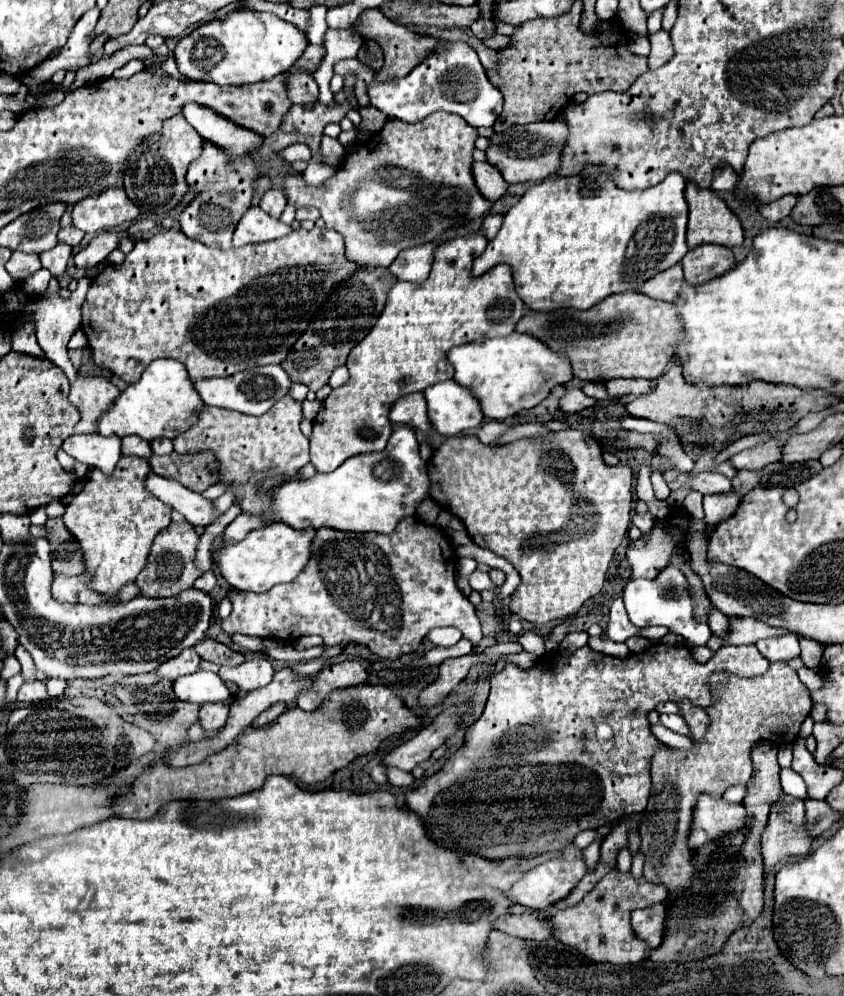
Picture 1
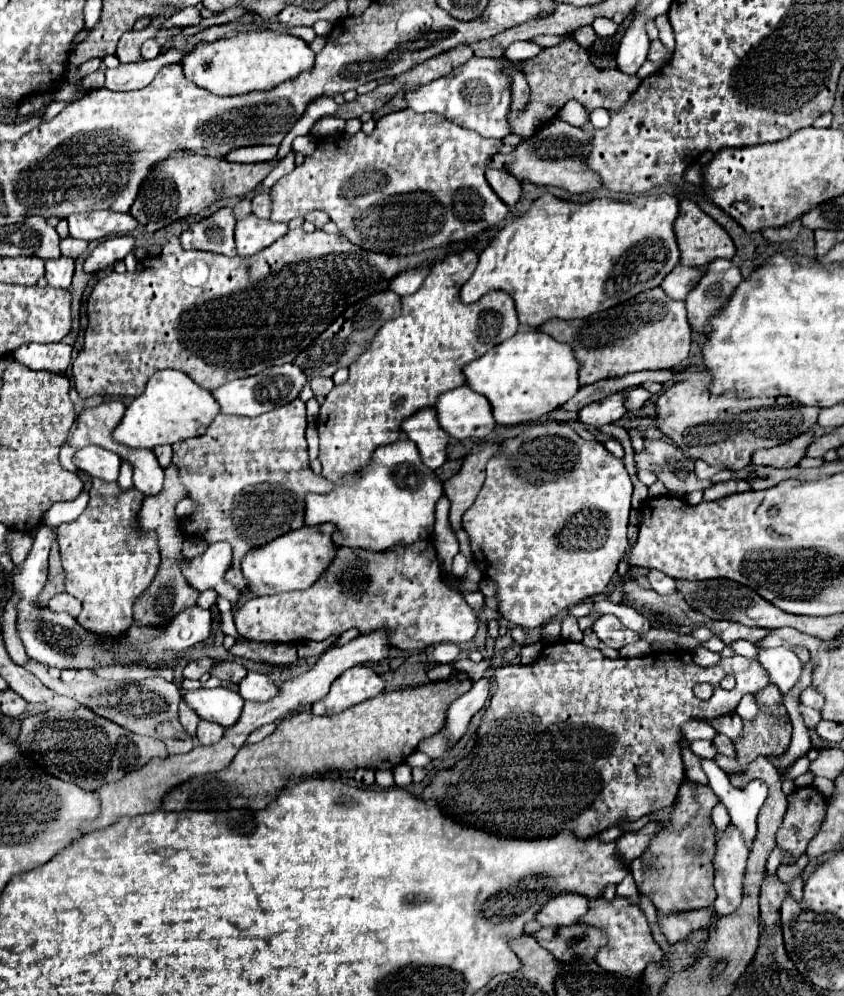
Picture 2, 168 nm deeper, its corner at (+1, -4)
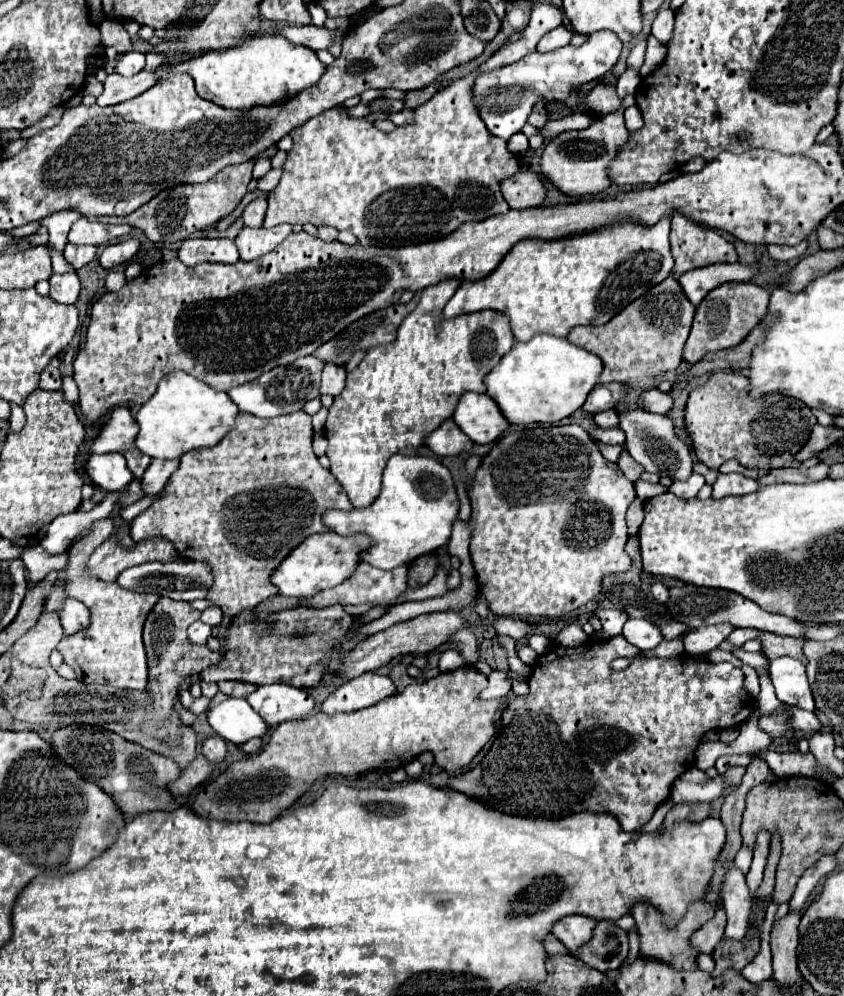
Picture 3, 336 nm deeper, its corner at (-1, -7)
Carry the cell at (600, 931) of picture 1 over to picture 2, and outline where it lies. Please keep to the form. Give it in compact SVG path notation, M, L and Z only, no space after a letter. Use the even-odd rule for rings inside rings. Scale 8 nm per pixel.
M602 895L600 897L594 897L590 899L590 905L588 905L588 913L586 917L582 917L578 923L584 923L584 925L592 925L592 927L598 927L600 931L606 933L606 939L608 943L602 945L596 953L596 963L606 969L606 971L614 971L614 973L626 973L628 977L638 977L646 965L650 961L660 961L662 959L662 949L660 945L654 941L652 937L652 931L650 931L650 925L646 921L646 915L644 911L632 903L628 897L620 897L616 895L612 901L604 899Z

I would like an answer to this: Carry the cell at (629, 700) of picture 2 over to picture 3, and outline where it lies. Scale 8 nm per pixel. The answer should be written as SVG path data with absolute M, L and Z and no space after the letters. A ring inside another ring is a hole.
M616 636L610 640L594 640L584 644L584 648L562 648L562 646L552 646L546 654L542 654L532 670L532 676L528 680L530 694L528 696L516 696L510 700L508 708L502 714L502 724L498 728L498 734L494 738L494 744L486 758L480 762L478 768L468 770L456 778L450 780L450 788L464 792L480 802L484 802L490 808L496 808L500 812L516 814L516 816L532 816L532 818L564 818L574 812L590 810L590 812L610 812L612 816L618 818L622 830L634 832L642 828L642 802L644 802L644 824L650 822L654 810L658 808L660 802L668 800L670 786L672 782L688 768L692 768L694 762L694 752L698 744L702 742L702 736L708 730L726 730L732 726L738 726L740 722L746 722L750 714L754 712L754 698L744 690L744 674L732 664L708 664L708 662L696 662L688 654L676 656L676 658L654 658L654 656L644 656L638 648L634 648L630 642L626 642L624 636ZM614 658L628 658L630 664L628 668L620 672L610 670L610 662Z

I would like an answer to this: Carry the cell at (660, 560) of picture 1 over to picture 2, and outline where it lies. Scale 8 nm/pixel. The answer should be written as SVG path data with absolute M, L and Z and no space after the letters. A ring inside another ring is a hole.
M650 569L648 571L648 581L650 581L651 588L660 595L666 595L666 593L674 593L676 585L674 585L674 579L668 577L666 573L662 571L656 571L656 569Z

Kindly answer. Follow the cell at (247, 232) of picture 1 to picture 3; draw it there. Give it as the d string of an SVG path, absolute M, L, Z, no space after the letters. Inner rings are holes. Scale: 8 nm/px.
M280 224L270 230L266 228L242 228L236 236L236 248L240 252L240 260L256 260L268 252L272 252L288 234L292 232L290 224Z

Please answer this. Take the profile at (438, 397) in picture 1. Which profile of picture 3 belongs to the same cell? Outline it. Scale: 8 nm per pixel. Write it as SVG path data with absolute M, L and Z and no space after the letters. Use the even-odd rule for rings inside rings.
M466 392L454 412L454 422L476 444L490 444L510 428L498 404L488 394Z

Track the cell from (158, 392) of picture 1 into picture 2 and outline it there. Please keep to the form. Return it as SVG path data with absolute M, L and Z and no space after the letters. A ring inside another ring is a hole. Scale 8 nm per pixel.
M164 369L150 377L142 395L138 395L128 407L114 429L112 437L116 443L132 449L154 449L156 445L178 443L190 437L204 435L220 407L210 391L200 389L186 373L178 369Z

